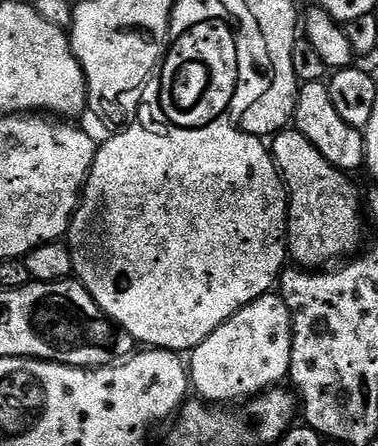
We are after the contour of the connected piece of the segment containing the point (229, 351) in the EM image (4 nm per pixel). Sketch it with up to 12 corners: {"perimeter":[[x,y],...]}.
{"perimeter":[[252,300],[188,354],[193,393],[237,404],[285,383],[292,320]]}

